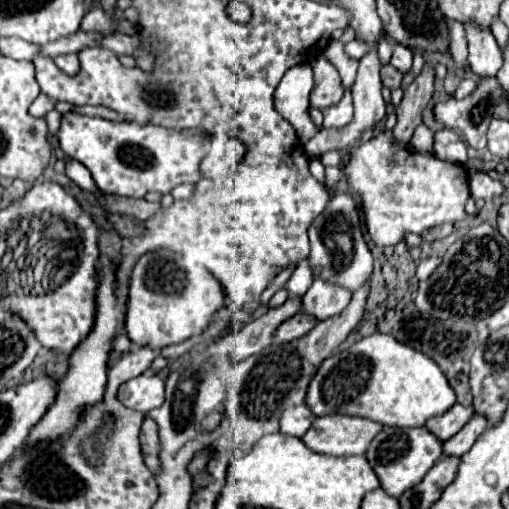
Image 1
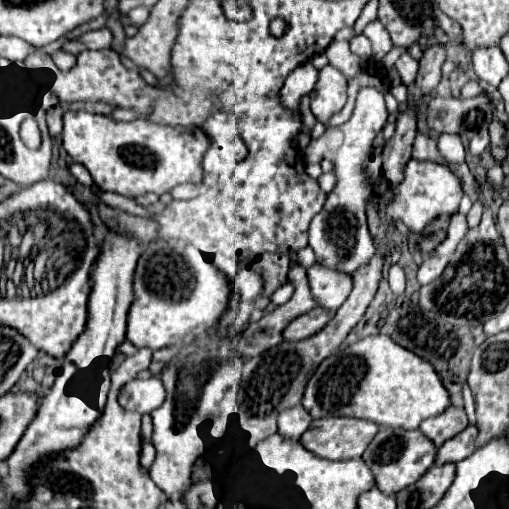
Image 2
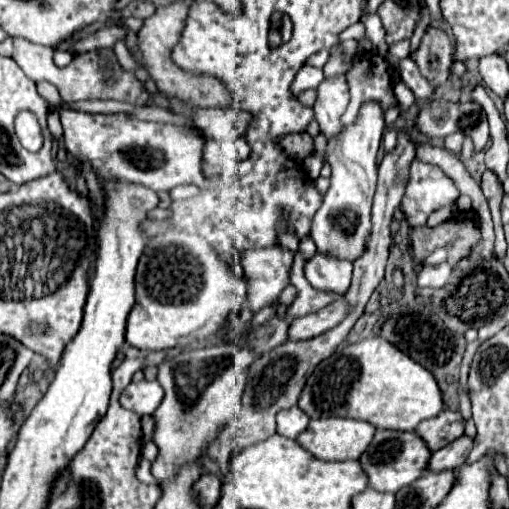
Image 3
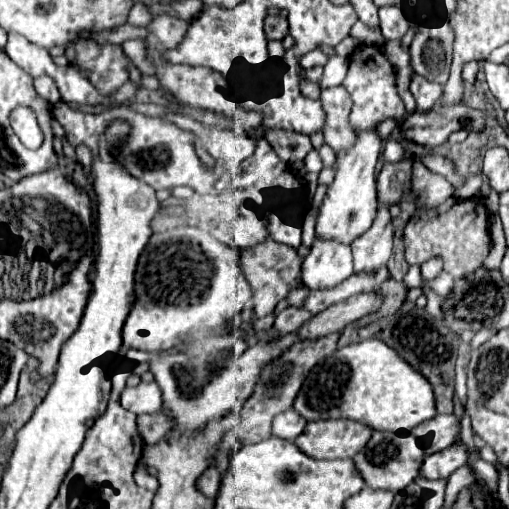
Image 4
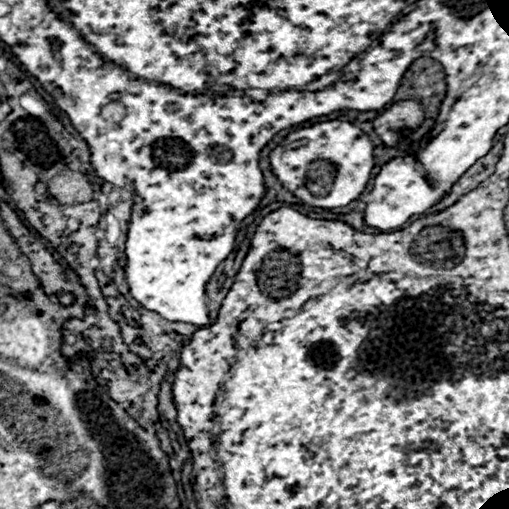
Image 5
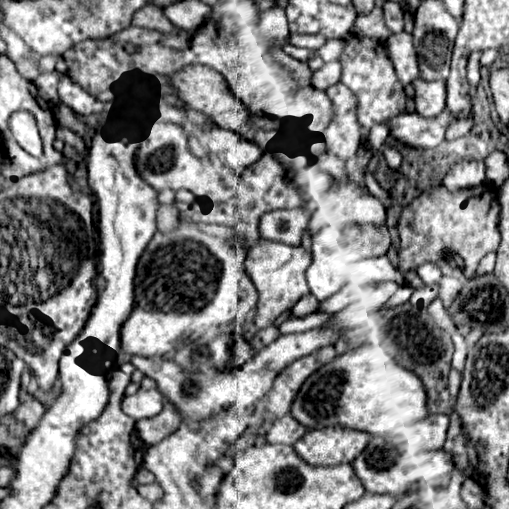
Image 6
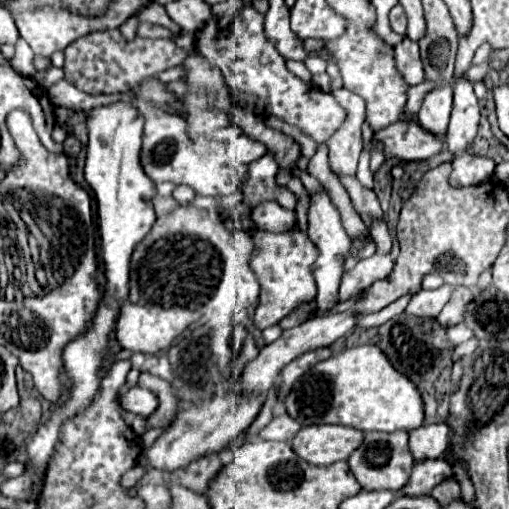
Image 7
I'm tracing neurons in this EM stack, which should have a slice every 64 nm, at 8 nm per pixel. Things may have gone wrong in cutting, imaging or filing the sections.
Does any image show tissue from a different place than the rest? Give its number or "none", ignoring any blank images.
5

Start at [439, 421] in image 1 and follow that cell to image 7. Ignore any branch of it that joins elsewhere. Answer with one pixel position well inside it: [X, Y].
[429, 442]

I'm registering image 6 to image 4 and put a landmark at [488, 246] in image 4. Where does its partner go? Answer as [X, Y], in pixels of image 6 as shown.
[486, 242]

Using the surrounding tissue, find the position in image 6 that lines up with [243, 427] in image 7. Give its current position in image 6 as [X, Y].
[245, 431]

